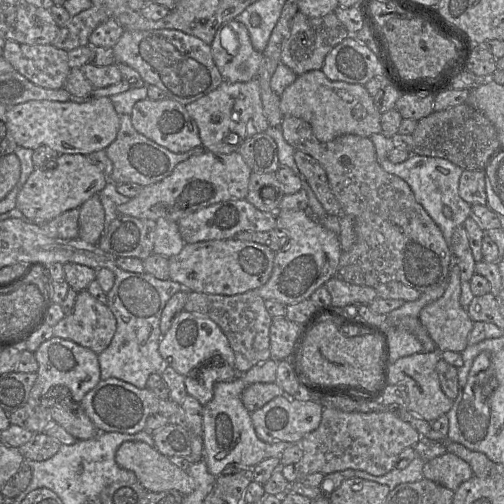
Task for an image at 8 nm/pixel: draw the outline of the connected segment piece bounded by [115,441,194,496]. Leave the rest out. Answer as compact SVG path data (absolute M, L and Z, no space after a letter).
M123 442L116 451L115 461L121 468L132 471L137 481L149 491L177 490L187 496L194 490L194 480L186 471L171 464L168 457L162 455L155 447L151 447L145 442Z

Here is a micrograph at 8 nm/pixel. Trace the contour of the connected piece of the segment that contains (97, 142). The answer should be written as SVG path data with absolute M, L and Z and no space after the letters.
M109 97L85 102L32 100L7 106L6 117L12 137L20 147L36 150L48 146L59 154L88 155L105 150L117 137L119 115Z

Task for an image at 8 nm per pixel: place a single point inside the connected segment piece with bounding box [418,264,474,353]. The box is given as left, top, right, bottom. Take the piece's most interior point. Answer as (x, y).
(447, 322)

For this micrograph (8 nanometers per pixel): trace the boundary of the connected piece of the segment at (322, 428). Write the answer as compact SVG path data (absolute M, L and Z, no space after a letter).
M324 408L319 427L300 441L303 451L298 462L298 477L294 482L301 482L309 474L328 475L346 469L361 470L374 476L383 476L395 468L400 453L413 447L421 435L409 423L400 419L394 411L382 412L343 412L335 408Z

